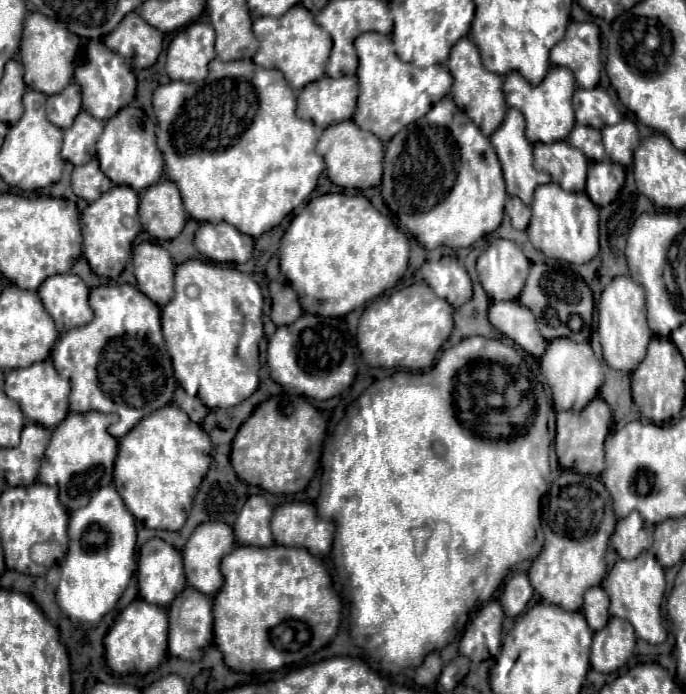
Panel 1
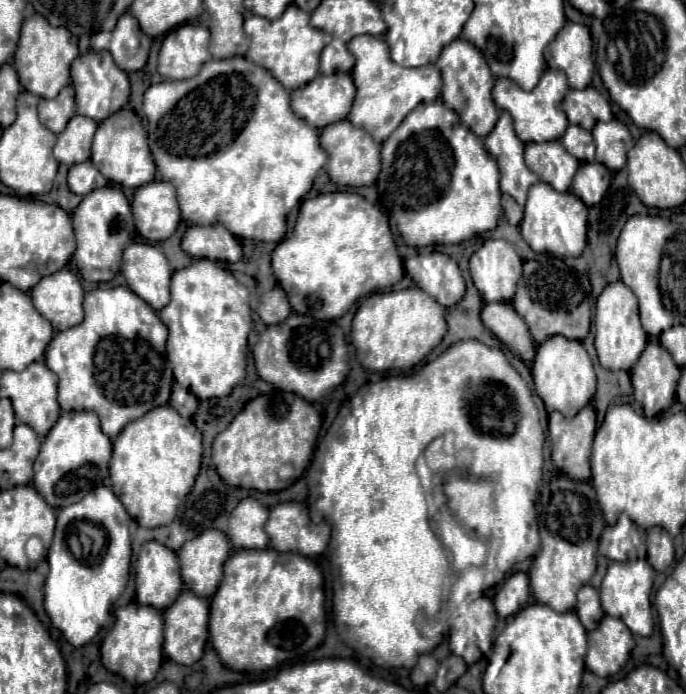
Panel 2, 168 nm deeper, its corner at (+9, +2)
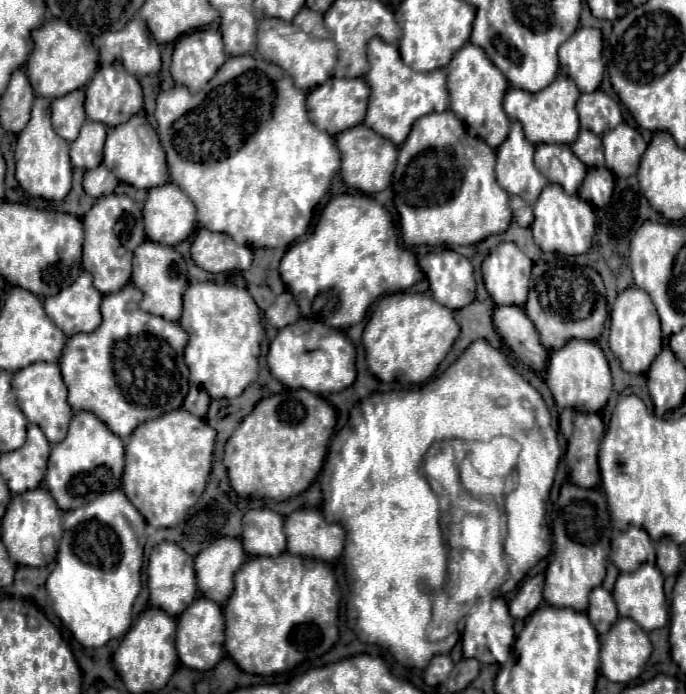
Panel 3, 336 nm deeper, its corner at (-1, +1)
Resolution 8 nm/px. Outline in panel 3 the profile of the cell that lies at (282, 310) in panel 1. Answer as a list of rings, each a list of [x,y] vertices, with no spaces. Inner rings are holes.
[[[282,292],[280,296],[276,296],[274,304],[266,310],[266,318],[274,328],[284,328],[288,324],[294,324],[300,318],[294,296],[290,292]]]

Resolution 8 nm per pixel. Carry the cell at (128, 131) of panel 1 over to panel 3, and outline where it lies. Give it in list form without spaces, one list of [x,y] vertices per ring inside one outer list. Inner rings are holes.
[[[144,114],[132,116],[128,122],[118,124],[116,128],[108,130],[108,138],[104,144],[104,166],[114,172],[114,176],[120,182],[132,184],[134,188],[154,188],[168,182],[168,168],[166,168],[166,156],[160,146],[158,134],[148,124]]]

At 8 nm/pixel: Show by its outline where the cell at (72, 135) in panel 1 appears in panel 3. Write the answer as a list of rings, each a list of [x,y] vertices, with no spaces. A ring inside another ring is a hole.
[[[86,120],[78,138],[70,144],[70,160],[74,168],[96,168],[102,162],[102,148],[106,140],[106,126]]]

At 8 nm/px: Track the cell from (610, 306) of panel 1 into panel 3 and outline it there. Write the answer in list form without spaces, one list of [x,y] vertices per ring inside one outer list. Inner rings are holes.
[[[628,286],[624,292],[618,294],[618,298],[610,310],[608,346],[610,346],[612,354],[620,360],[622,370],[626,370],[630,374],[644,374],[650,368],[652,360],[662,350],[660,320],[658,320],[658,314],[656,314],[656,308],[654,308],[650,296],[644,290],[640,290],[636,286]]]

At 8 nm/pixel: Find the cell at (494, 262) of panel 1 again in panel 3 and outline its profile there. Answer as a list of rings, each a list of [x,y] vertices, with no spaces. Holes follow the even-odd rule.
[[[514,242],[498,244],[482,262],[486,290],[498,306],[526,302],[530,270],[532,260]]]

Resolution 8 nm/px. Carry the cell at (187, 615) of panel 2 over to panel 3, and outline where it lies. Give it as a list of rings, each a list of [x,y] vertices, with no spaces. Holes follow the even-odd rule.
[[[196,598],[180,616],[176,630],[176,650],[180,662],[194,670],[214,668],[224,654],[224,616],[218,604],[212,604],[208,598]]]

